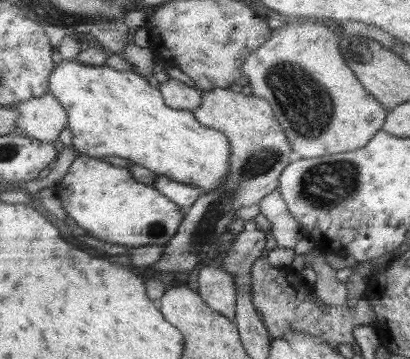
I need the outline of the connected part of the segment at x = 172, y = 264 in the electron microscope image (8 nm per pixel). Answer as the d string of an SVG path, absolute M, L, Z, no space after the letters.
M229 88L201 91L201 105L194 109L197 121L209 129L219 130L229 141L229 176L220 187L203 192L186 216L177 233L164 245L163 255L155 260L144 274L191 271L201 265L213 252L217 239L226 232L233 215L241 207L259 204L261 199L278 189L283 169L299 159L291 149L286 133L275 119L271 104L262 97L244 95Z

